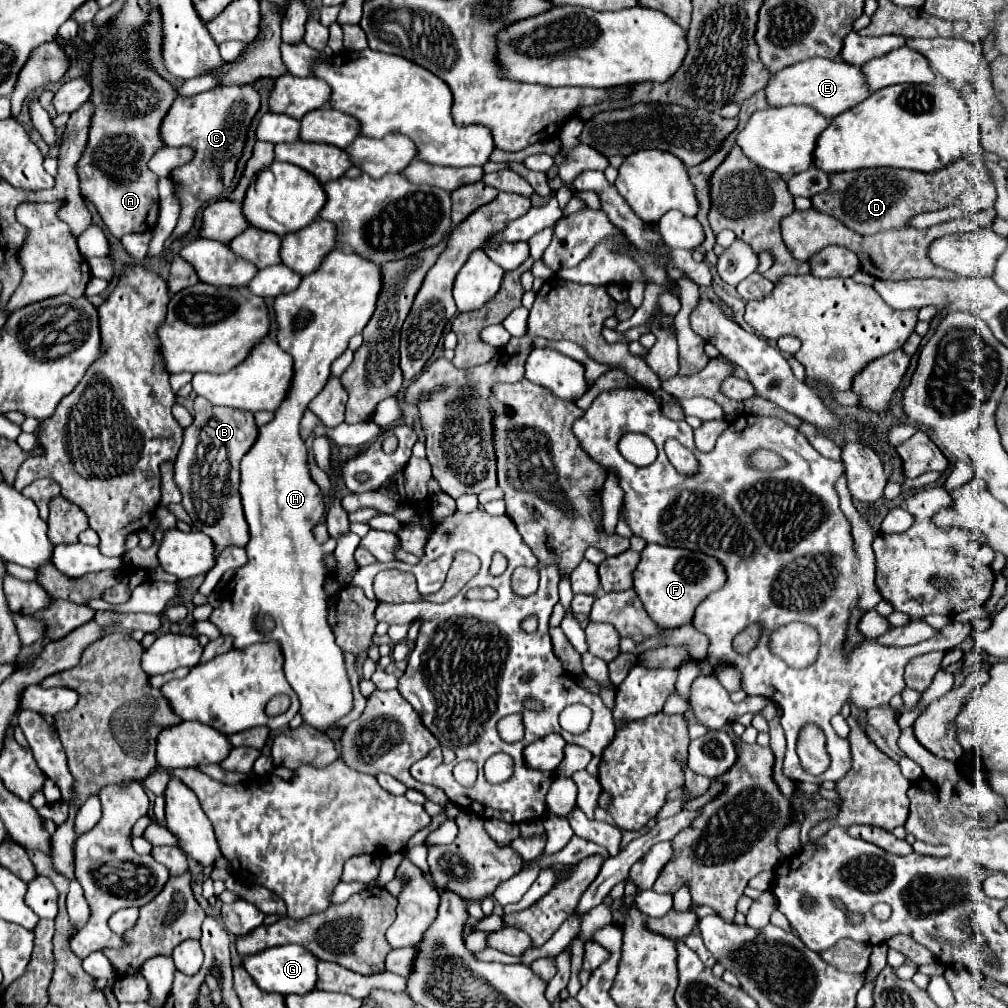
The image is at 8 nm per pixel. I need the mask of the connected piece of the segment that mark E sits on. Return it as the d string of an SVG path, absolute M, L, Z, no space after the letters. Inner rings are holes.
M806 59L796 65L784 67L782 71L774 73L766 87L766 97L772 107L782 107L782 105L810 105L818 113L834 119L840 113L852 109L854 105L862 103L864 99L870 97L870 89L866 83L866 77L860 67L848 65L842 59Z

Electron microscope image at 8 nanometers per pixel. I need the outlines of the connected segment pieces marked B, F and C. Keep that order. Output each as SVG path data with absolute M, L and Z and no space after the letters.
M204 397L194 399L194 421L184 429L184 443L174 463L174 481L182 493L182 507L194 521L194 527L214 539L216 551L222 551L228 545L246 547L248 543L248 523L244 519L240 503L240 459L250 451L258 437L258 427L250 411L228 409L204 401Z
M646 545L638 569L634 573L636 573L634 575L636 593L644 603L644 609L650 615L650 619L662 629L676 629L690 623L696 607L710 593L724 587L726 581L724 565L720 565L716 557L680 547L662 547L662 545Z
M252 85L216 87L199 93L196 97L176 97L176 101L170 105L160 125L160 139L170 147L192 147L194 157L190 163L176 167L170 177L176 183L180 217L170 239L166 239L164 243L164 251L168 251L176 237L186 235L192 229L198 209L208 203L208 199L220 197L232 185L236 165L244 151L246 133L258 109L260 93Z

